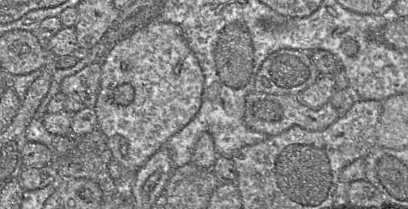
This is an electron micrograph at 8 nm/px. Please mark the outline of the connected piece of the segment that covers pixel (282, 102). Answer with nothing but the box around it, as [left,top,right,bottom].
[244,92,339,136]

